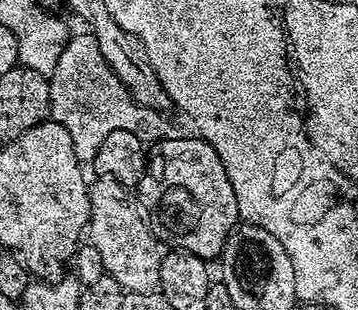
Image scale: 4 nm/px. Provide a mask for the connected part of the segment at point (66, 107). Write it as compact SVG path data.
M83 32L77 37L76 34L69 36L57 65L48 77L51 120L61 124L70 135L76 158L82 163L91 162L96 149L102 147L102 139L114 131L128 131L145 143L163 141L167 130L165 123L158 118L161 116L153 115L151 110L132 101L124 85L108 68L96 38L91 32Z

